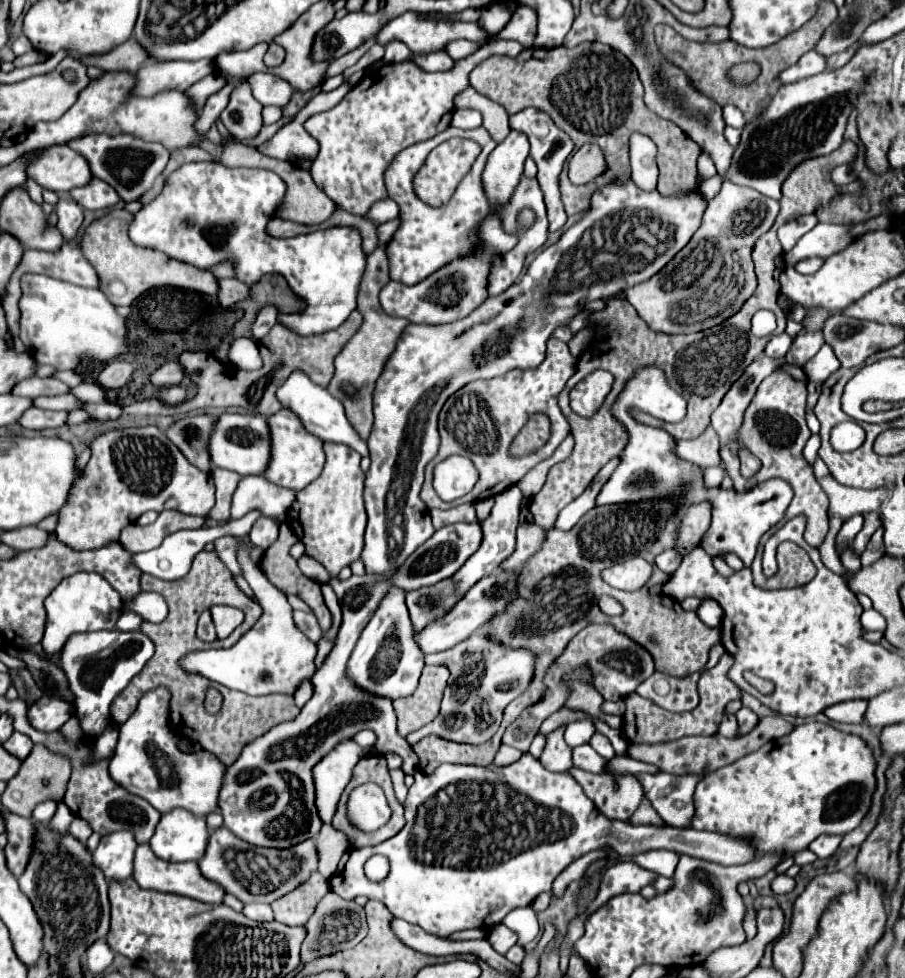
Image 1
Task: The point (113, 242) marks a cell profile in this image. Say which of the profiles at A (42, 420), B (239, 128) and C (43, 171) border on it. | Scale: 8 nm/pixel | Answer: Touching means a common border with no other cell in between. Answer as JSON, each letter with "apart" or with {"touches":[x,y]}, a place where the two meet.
{"A":"apart","B":"apart","C":"apart"}

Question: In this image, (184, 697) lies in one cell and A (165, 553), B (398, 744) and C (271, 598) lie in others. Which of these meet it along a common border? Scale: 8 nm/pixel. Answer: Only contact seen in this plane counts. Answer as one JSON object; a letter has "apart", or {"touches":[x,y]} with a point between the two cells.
{"A":{"touches":[174,579]},"B":{"touches":[263,735]},"C":{"touches":[221,647]}}

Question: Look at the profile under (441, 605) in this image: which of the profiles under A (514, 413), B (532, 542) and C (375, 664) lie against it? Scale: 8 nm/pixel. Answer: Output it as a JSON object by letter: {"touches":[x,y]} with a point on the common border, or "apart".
{"A":{"touches":[504,490]},"B":{"touches":[515,546]},"C":{"touches":[409,613]}}

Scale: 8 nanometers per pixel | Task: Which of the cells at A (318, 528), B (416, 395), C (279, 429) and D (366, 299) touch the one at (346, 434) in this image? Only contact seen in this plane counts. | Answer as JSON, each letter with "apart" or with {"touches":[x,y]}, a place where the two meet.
{"A":{"touches":[346,445]},"B":{"touches":[368,447]},"C":{"touches":[302,424]},"D":{"touches":[345,414]}}

